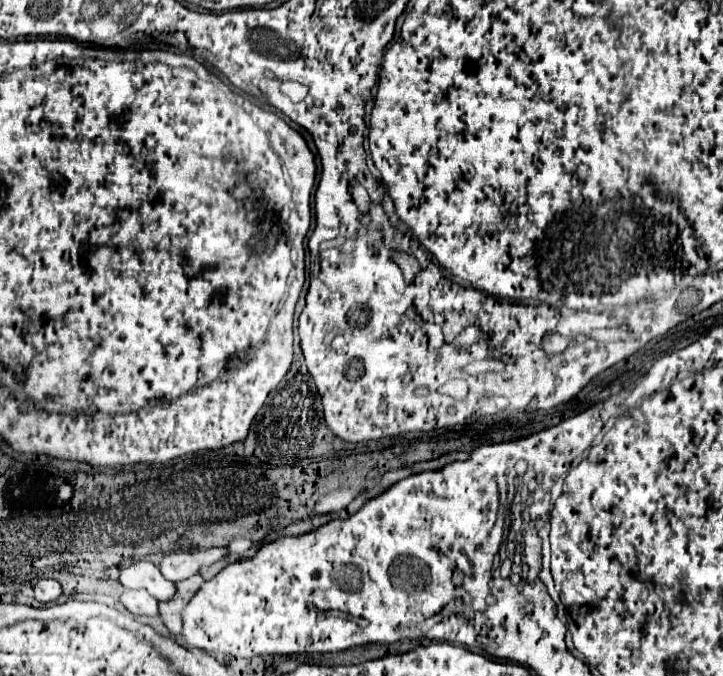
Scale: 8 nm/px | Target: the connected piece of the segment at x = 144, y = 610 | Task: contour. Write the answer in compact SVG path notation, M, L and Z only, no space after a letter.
M125 591L121 595L121 603L133 613L133 615L147 615L157 617L159 615L159 601L151 597L147 591Z

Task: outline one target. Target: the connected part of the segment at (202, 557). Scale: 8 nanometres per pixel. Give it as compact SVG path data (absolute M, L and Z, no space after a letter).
M229 547L223 549L203 549L195 553L171 553L167 555L159 569L169 581L183 581L187 577L193 577L199 573L201 567L209 567L217 561L221 561L225 555L229 555Z

